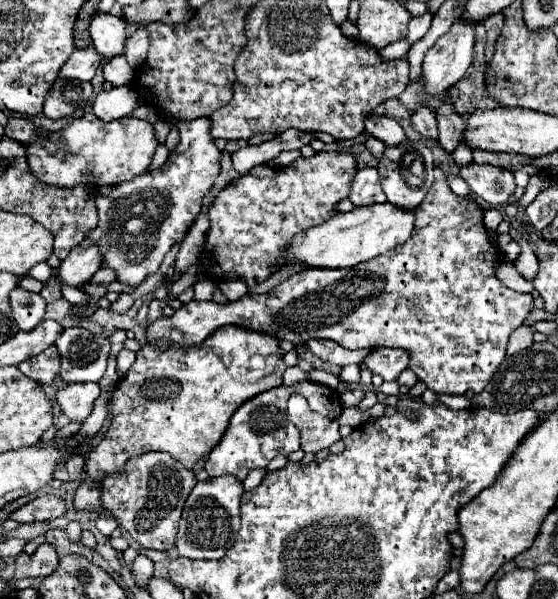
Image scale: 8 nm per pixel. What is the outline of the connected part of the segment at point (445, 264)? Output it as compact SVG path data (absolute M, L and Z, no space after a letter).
M435 168L435 180L425 194L425 200L417 208L415 230L411 238L395 250L389 250L369 262L361 262L347 270L309 268L293 274L265 294L245 294L227 306L191 300L171 318L153 322L147 328L147 338L157 344L195 346L201 344L217 328L233 324L289 340L295 346L307 344L309 340L333 340L349 350L397 346L409 352L409 370L415 372L415 376L425 382L429 390L455 396L463 396L465 392L479 394L505 360L511 332L519 328L535 308L531 294L519 294L501 284L495 274L501 260L503 256L499 248L483 226L483 208L471 198L453 194L445 180L445 174Z

